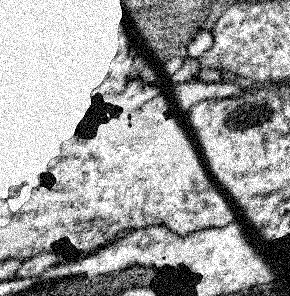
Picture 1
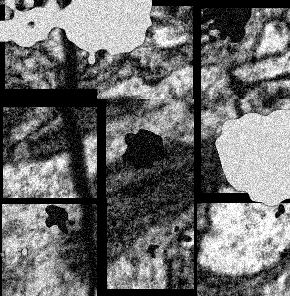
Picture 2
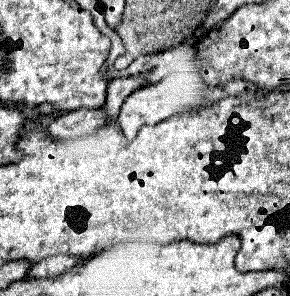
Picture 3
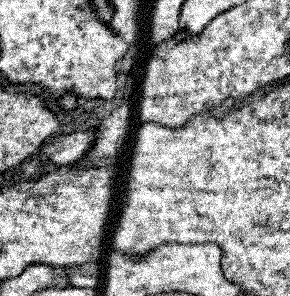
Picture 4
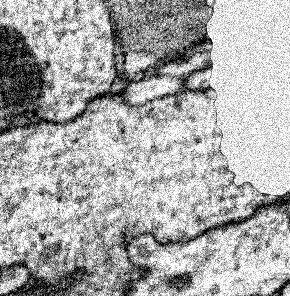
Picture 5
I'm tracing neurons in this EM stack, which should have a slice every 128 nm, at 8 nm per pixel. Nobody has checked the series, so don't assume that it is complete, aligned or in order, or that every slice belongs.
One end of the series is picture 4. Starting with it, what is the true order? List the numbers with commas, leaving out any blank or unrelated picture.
4, 3, 1, 5, 2

